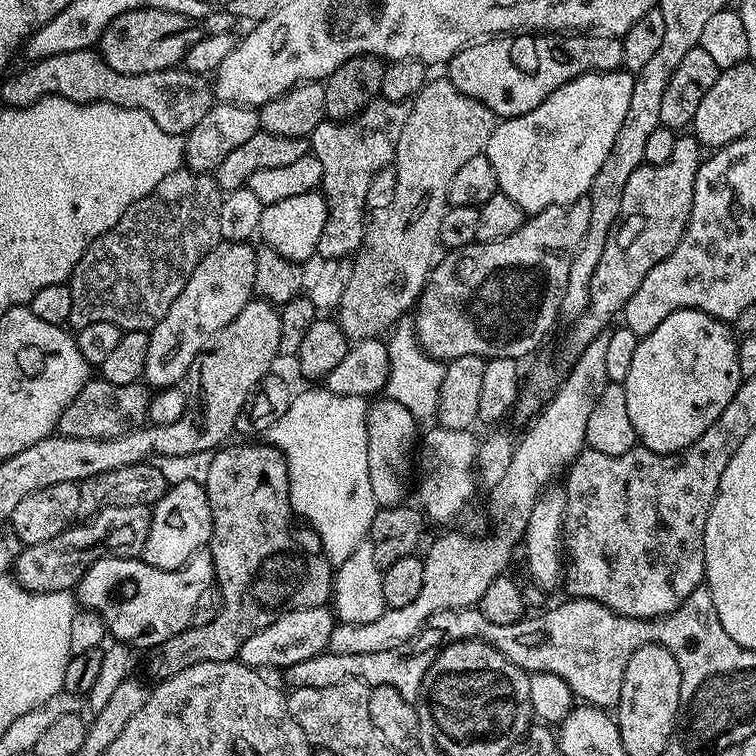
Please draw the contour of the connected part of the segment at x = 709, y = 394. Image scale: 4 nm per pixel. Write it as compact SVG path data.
M693 308L662 318L650 334L640 337L630 374L626 374L623 385L630 422L634 422L634 430L643 447L655 452L681 452L714 426L718 414L730 406L742 379L738 370L737 343L733 329L725 321Z

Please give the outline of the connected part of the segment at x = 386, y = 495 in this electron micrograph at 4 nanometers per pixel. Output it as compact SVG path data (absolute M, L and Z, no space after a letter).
M380 399L369 407L367 462L369 463L370 486L373 487L377 507L393 508L399 507L405 501L403 498L408 490L410 476L412 474L413 477L414 474L414 455L420 430L416 428L418 427L416 417L397 400Z

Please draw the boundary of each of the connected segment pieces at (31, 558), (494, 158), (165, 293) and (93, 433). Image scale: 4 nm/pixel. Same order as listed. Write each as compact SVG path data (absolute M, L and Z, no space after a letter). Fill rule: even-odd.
M147 504L104 508L95 516L87 517L83 521L85 524L73 523L71 528L46 542L21 547L14 565L14 578L31 592L75 589L82 574L86 574L86 570L104 556L139 557L146 546L146 536L150 534L151 518L152 509Z
M627 70L582 74L566 86L558 86L530 114L501 119L486 149L497 189L518 202L526 214L585 199L592 191L594 174L606 162L606 154L622 130L635 81Z
M184 166L174 174L166 174L150 194L128 207L116 225L98 237L82 254L78 266L74 266L70 277L74 303L68 324L79 330L90 326L90 322L114 322L114 326L126 332L151 332L162 318L166 318L166 310L174 306L174 298L182 294L182 286L186 286L198 262L220 243L221 199L221 190L211 175L197 174Z
M90 378L74 394L74 402L62 410L59 435L70 438L94 438L105 440L115 436L124 436L135 428L141 427L148 420L148 407L152 401L150 392L144 389L143 383L130 386L114 386L114 382L106 382L99 378Z

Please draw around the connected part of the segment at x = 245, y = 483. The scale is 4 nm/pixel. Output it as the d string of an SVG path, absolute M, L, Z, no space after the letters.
M267 442L240 443L244 444L229 443L213 453L210 474L203 484L212 511L210 551L216 571L214 584L224 595L224 609L213 620L189 626L186 631L174 634L174 638L155 644L147 653L149 681L174 678L174 674L182 674L182 670L190 670L190 666L198 666L198 662L235 660L240 655L242 642L258 634L258 630L266 630L280 613L325 606L332 599L334 566L326 558L316 531L297 523L298 517L290 502L290 478L284 454Z

